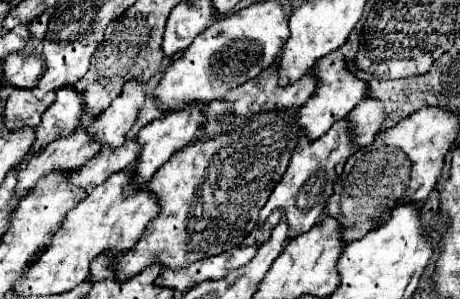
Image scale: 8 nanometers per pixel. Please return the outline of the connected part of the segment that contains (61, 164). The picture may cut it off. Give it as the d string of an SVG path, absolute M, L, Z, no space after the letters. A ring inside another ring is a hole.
M78 127L68 137L58 137L52 145L48 145L38 157L34 157L26 171L20 171L20 181L16 185L16 193L24 197L36 181L52 169L60 171L76 171L80 169L92 155L100 151L100 141L92 141L88 131Z

